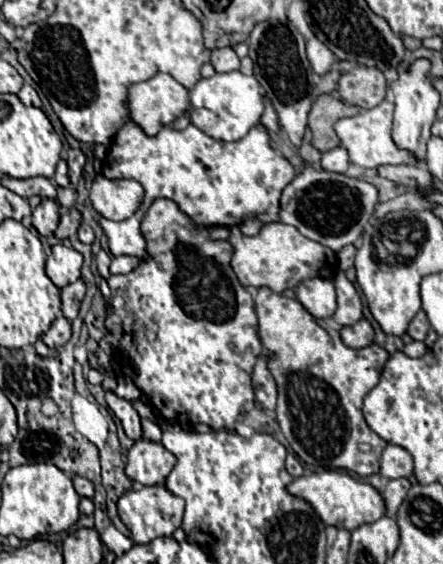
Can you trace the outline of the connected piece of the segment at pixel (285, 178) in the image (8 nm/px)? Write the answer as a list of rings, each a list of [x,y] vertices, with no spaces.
[[[127,122],[115,136],[115,140],[109,146],[107,158],[103,160],[103,174],[107,178],[133,178],[137,180],[143,190],[145,190],[145,198],[143,204],[139,206],[139,210],[121,222],[113,222],[113,220],[105,220],[101,218],[99,224],[105,232],[105,236],[109,238],[109,250],[113,256],[137,256],[141,258],[145,254],[145,238],[141,236],[141,220],[149,208],[149,204],[155,198],[169,198],[175,200],[179,204],[179,208],[191,216],[191,220],[199,226],[237,226],[243,220],[255,216],[261,218],[261,222],[275,222],[279,220],[279,198],[283,188],[295,178],[295,170],[293,166],[269,146],[269,134],[263,126],[255,126],[251,128],[251,132],[237,140],[237,142],[221,142],[215,140],[211,136],[207,136],[205,132],[201,132],[199,128],[195,128],[193,124],[189,124],[185,130],[177,132],[171,126],[163,126],[155,136],[147,136],[139,124],[135,122]]]

